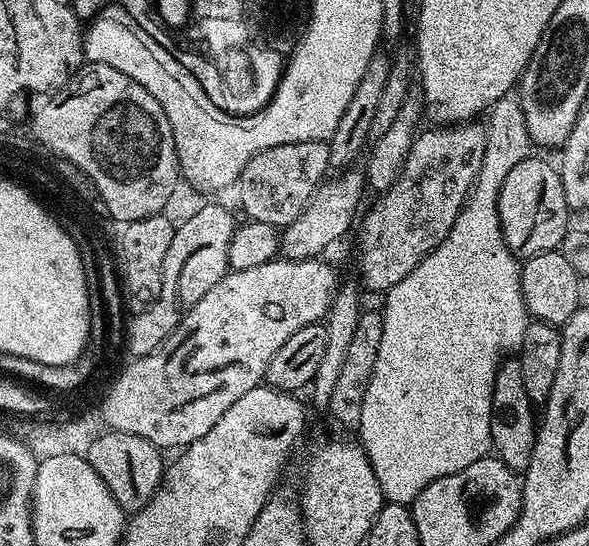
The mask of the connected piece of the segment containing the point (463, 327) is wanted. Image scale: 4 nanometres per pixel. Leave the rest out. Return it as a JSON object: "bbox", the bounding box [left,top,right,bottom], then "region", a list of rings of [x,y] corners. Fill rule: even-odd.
{"bbox":[357,94,533,505],"region":[[[518,94],[502,95],[500,99],[489,109],[489,114],[485,119],[487,136],[485,137],[485,161],[481,161],[479,176],[475,186],[471,189],[471,194],[467,197],[467,203],[461,209],[457,221],[453,221],[453,229],[449,229],[449,237],[409,273],[409,277],[404,277],[397,281],[385,292],[387,304],[381,308],[383,318],[383,328],[381,329],[381,345],[377,349],[377,365],[373,369],[373,377],[369,381],[369,389],[365,389],[365,401],[361,405],[361,417],[357,428],[358,438],[361,440],[363,452],[369,457],[373,465],[373,473],[383,490],[383,498],[389,503],[402,503],[409,505],[433,481],[441,477],[449,477],[465,465],[473,465],[473,461],[484,458],[492,450],[491,446],[491,402],[493,401],[493,381],[497,377],[497,369],[502,365],[503,360],[508,358],[509,353],[518,352],[526,335],[529,324],[525,297],[521,293],[521,281],[519,280],[520,260],[505,245],[505,237],[501,233],[501,221],[499,220],[499,190],[501,185],[505,185],[505,177],[509,177],[509,172],[521,161],[525,161],[532,154],[533,144],[529,133],[525,129],[525,113],[521,113],[521,101]]]}

